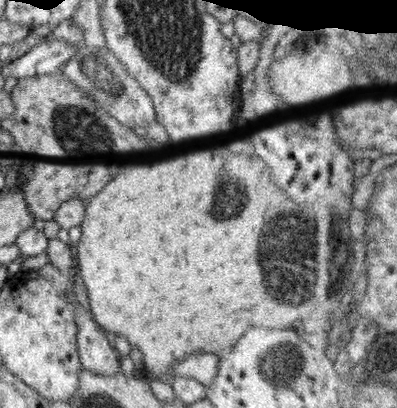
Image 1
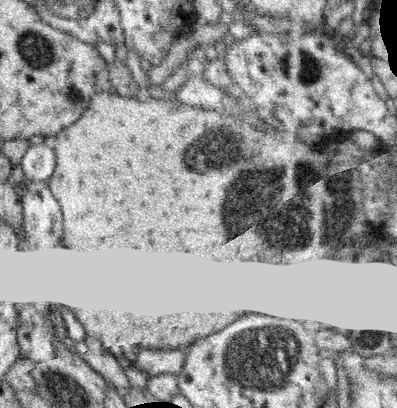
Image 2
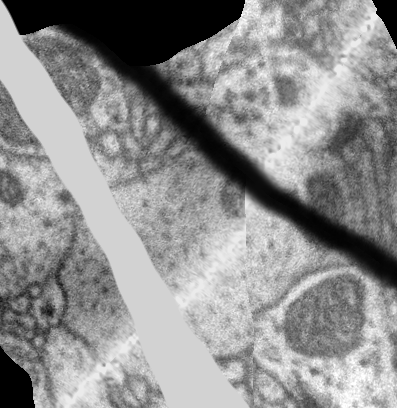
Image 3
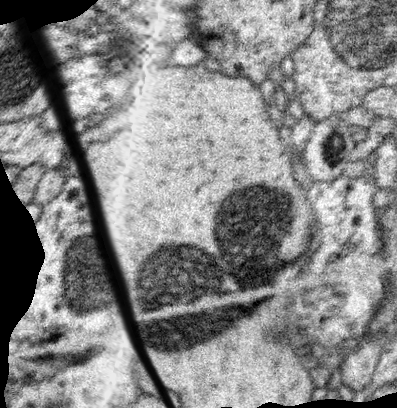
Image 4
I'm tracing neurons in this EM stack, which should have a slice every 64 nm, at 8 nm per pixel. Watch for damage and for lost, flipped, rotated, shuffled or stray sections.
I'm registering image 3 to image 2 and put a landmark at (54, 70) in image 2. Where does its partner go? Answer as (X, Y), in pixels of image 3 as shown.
(34, 202)

